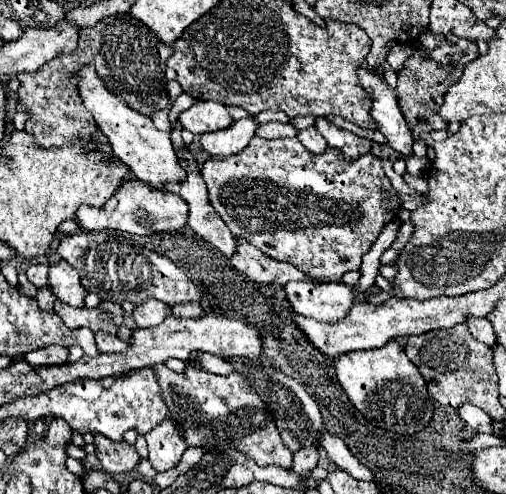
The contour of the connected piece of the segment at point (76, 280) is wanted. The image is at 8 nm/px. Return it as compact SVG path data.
M66 261L50 263L48 267L48 287L56 295L58 301L68 303L72 307L82 307L86 289L80 283L80 275Z

